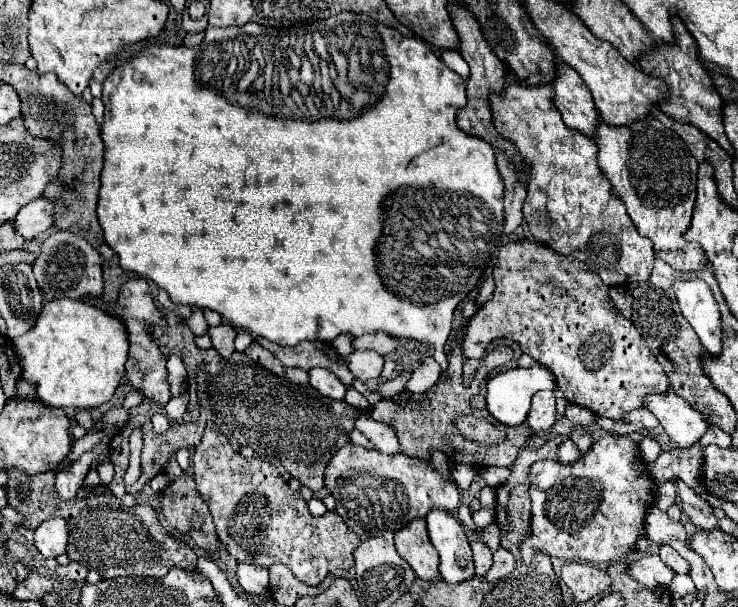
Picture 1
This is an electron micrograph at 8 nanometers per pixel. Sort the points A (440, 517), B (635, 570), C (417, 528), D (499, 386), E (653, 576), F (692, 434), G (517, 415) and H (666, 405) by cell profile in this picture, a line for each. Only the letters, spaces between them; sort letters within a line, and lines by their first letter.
A
B E
C
D G
F H

